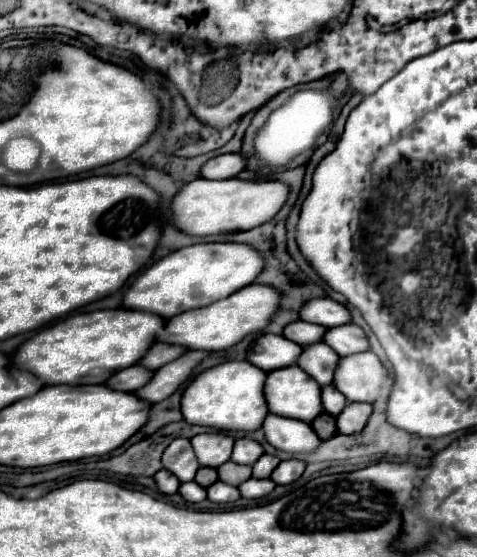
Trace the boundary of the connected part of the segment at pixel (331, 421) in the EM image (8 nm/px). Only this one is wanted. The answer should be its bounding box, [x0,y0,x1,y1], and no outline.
[312,413,338,441]

